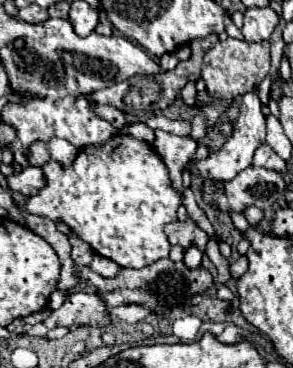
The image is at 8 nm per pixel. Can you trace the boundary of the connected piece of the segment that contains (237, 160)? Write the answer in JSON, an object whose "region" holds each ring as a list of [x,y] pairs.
{"region":[[[258,86],[252,90],[252,92],[246,92],[242,96],[242,106],[240,110],[244,110],[244,118],[240,118],[240,134],[236,134],[236,138],[232,138],[232,142],[228,142],[228,146],[222,146],[218,152],[210,154],[208,158],[196,162],[192,166],[192,172],[200,172],[202,176],[212,176],[216,180],[222,180],[222,182],[230,182],[232,178],[236,178],[244,168],[248,168],[252,164],[252,156],[254,156],[254,150],[264,142],[266,138],[266,118],[262,116],[262,110],[260,110],[260,100],[258,100]]]}

